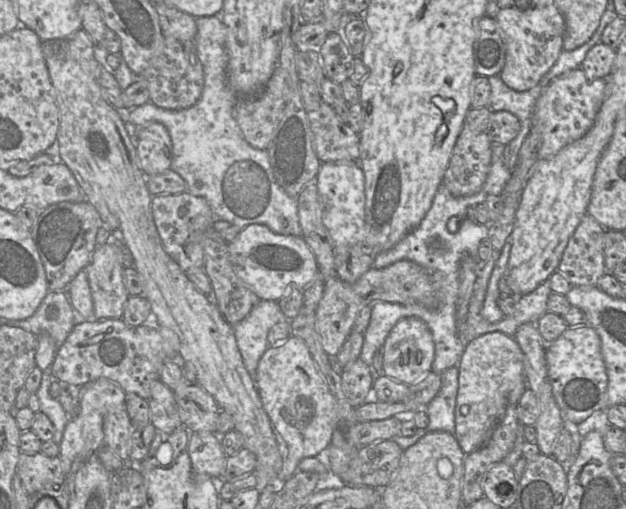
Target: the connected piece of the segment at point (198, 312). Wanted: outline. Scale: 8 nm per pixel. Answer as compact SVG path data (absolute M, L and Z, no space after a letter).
M80 28L66 38L41 41L41 49L59 109L56 140L59 161L71 171L84 200L98 211L103 227L114 232L107 242L120 242L130 251L134 268L143 278L142 296L149 301L158 326L171 329L180 338L179 355L185 377L203 388L222 411L232 416L234 430L244 436L245 449L256 456L256 469L268 472L273 485L281 484L278 474L282 457L274 427L263 408L254 379L244 365L233 325L222 316L213 298L202 293L163 248L151 210L152 195L138 163L135 140L128 134L119 111L103 98L95 80L98 61L92 39Z

